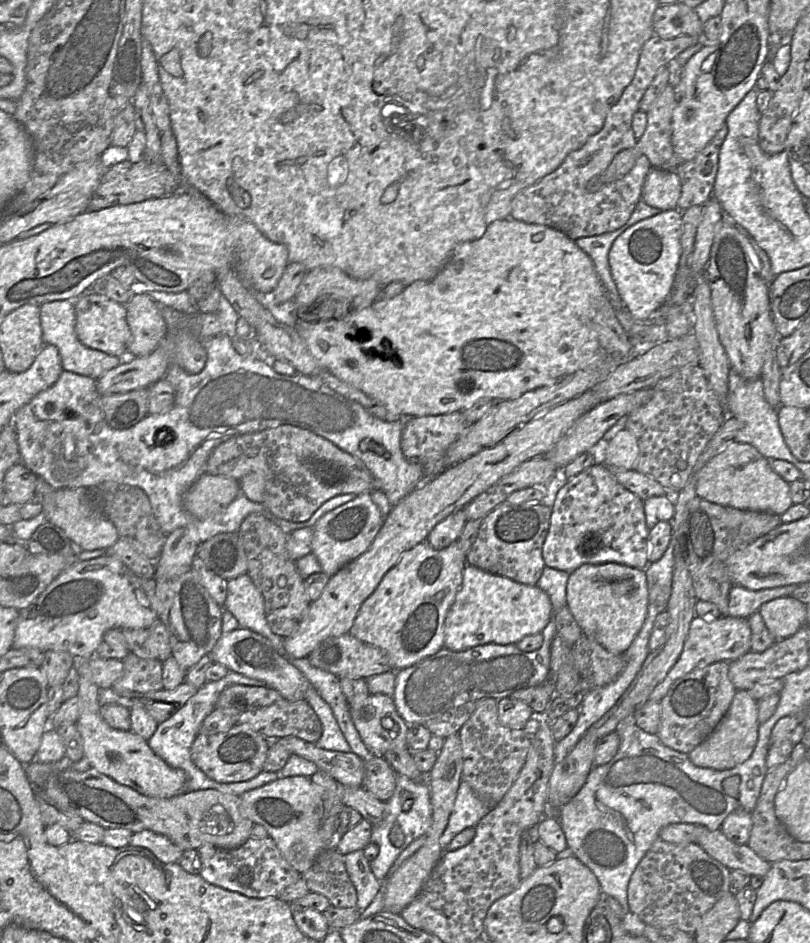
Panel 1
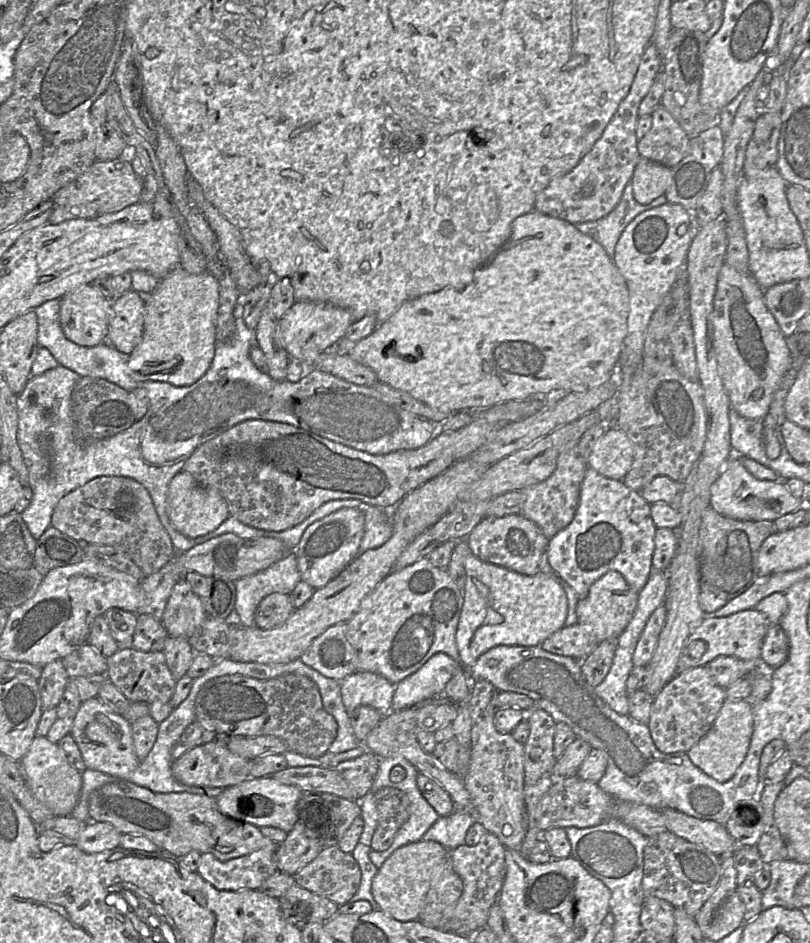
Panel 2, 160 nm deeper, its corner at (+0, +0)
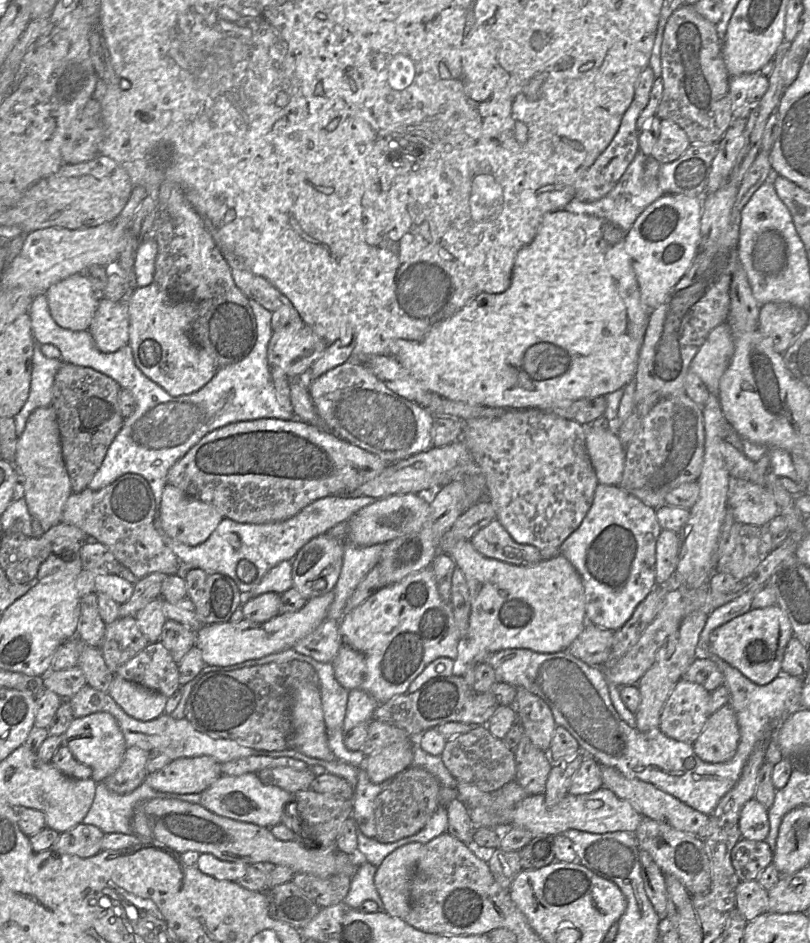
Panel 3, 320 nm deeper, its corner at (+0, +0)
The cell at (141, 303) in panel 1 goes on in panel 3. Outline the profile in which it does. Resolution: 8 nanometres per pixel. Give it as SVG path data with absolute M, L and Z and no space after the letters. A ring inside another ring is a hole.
M99 298L97 309L88 329L98 350L113 353L129 342L127 299L111 301Z

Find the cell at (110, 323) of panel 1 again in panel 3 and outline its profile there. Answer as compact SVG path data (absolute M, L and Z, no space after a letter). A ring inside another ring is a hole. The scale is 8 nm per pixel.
M77 273L53 284L45 295L50 314L60 327L72 331L89 329L100 296L83 274Z

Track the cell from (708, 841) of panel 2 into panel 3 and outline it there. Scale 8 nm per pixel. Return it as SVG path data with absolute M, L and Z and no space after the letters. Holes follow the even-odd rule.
M601 765L601 773L603 786L619 798L628 801L643 817L666 823L677 830L695 834L702 839L705 836L708 815L693 809L650 783L626 777L616 768Z

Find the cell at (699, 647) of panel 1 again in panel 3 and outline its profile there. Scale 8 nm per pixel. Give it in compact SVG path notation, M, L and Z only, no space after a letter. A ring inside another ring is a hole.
M778 605L751 609L719 626L710 635L709 651L757 685L766 685L781 672L785 648L793 637L790 621Z

